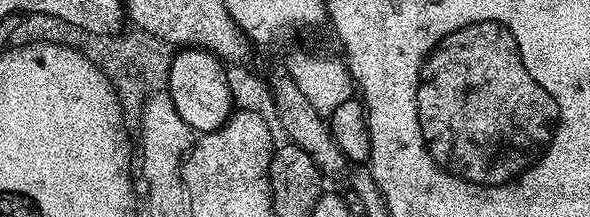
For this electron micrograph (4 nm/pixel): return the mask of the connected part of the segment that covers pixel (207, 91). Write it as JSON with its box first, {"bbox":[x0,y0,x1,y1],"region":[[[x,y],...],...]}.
{"bbox":[165,48,233,133],"region":[[[179,48],[172,55],[165,89],[173,98],[173,106],[177,106],[177,114],[185,118],[192,133],[212,132],[230,120],[233,103],[226,72],[224,61],[206,48]]]}

